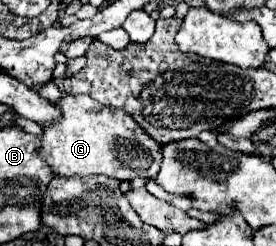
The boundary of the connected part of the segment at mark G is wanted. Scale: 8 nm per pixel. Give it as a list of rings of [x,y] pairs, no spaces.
[[[65,95],[57,107],[63,111],[63,119],[45,127],[41,137],[43,147],[39,149],[39,155],[43,155],[55,175],[107,175],[119,181],[131,181],[135,177],[155,177],[159,173],[163,145],[151,139],[127,111],[95,103],[95,99],[87,95]]]

